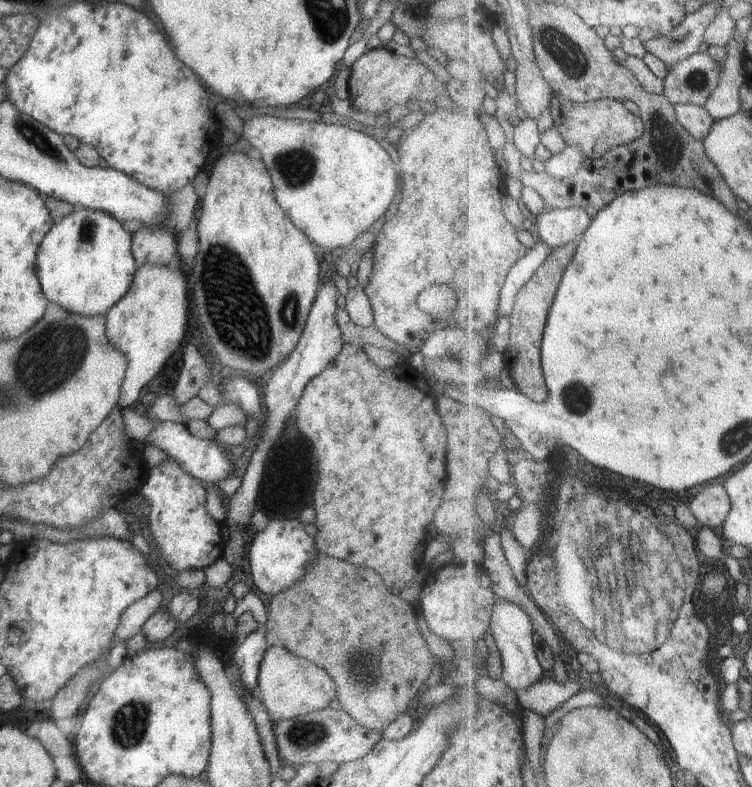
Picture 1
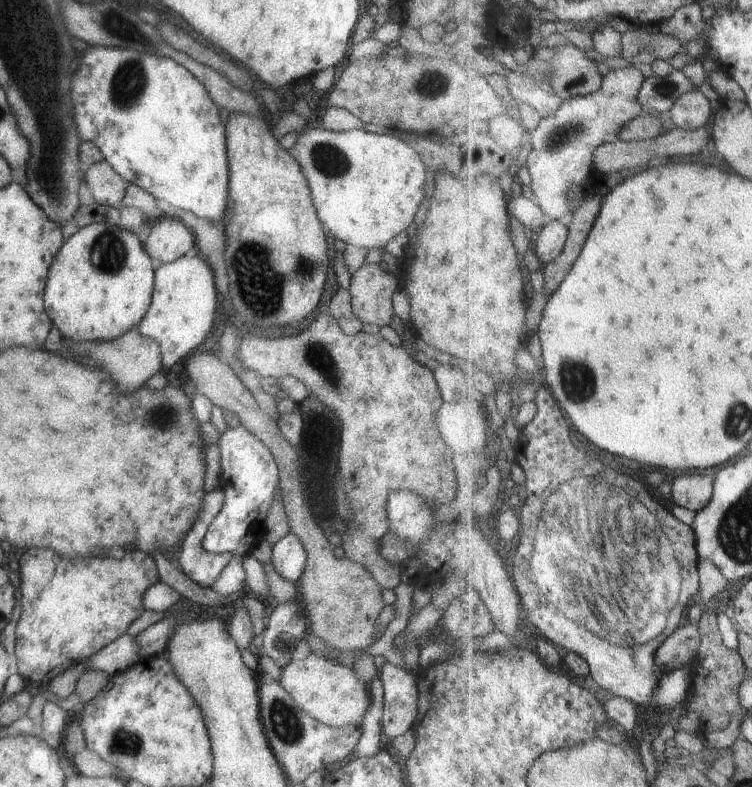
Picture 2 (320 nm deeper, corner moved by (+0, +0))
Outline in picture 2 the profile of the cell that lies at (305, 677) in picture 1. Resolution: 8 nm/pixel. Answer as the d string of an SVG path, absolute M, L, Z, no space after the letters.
M310 652L301 660L290 660L281 669L281 678L277 682L311 718L332 727L359 727L370 706L370 695L365 689L365 683L359 680L348 662L335 662Z

